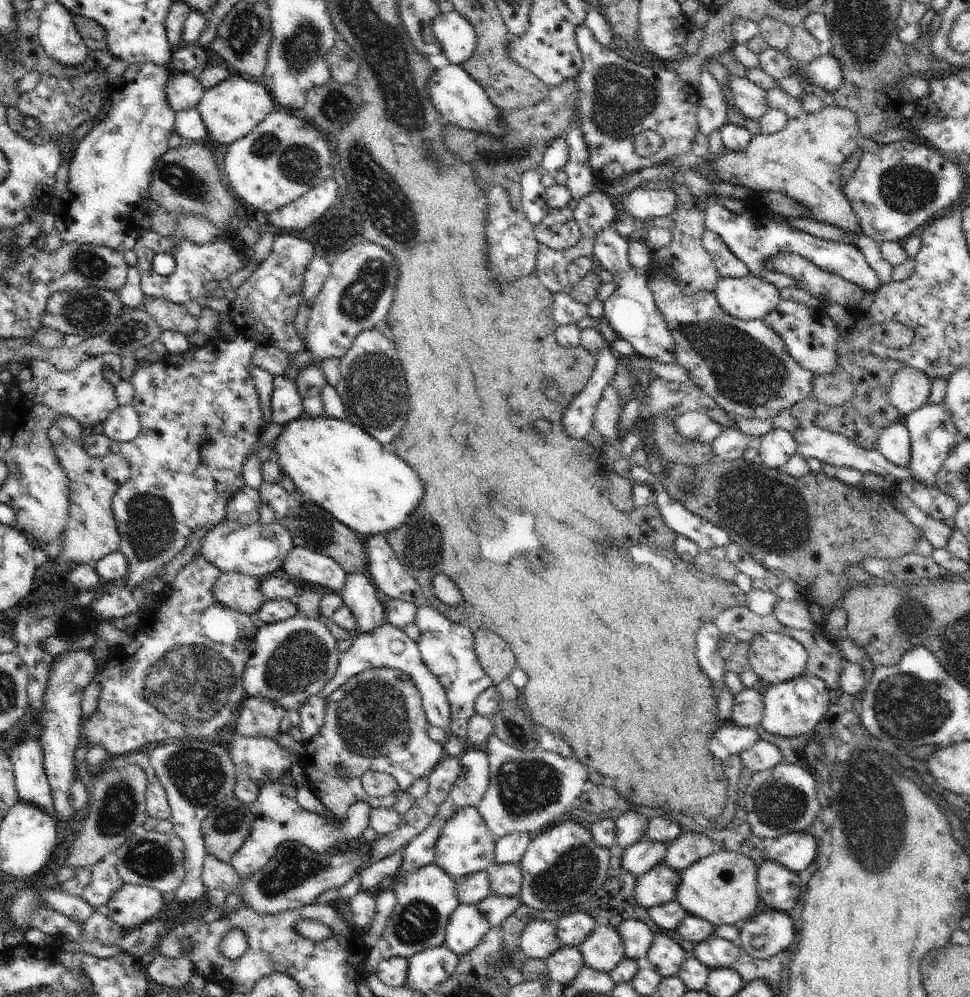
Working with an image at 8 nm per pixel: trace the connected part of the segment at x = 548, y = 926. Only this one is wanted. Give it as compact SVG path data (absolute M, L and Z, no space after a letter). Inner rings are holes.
M530 921L519 938L519 948L528 959L546 960L561 946L557 926L553 921Z

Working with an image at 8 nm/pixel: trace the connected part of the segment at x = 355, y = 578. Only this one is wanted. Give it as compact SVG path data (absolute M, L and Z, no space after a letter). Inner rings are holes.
M350 574L340 593L343 604L352 611L356 619L355 632L360 635L371 633L387 622L385 605L376 598L376 589L368 576Z

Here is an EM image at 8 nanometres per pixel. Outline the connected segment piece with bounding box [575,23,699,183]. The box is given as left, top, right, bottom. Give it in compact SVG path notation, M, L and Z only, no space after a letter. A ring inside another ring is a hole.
M584 23L575 30L575 37L583 58L580 74L576 77L580 91L575 116L579 119L589 152L589 165L596 176L596 182L611 183L613 180L626 177L646 167L658 165L668 157L684 154L691 150L695 136L699 132L697 123L698 88L682 81L676 71L669 71L664 67L646 67L622 58L615 51L602 46L595 39L592 29L589 29ZM642 130L654 130L663 138L660 150L649 157L640 157L634 151L634 138Z

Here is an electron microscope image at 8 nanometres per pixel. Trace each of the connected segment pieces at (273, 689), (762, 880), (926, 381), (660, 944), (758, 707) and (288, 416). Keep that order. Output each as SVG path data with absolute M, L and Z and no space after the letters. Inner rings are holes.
M301 614L258 628L251 644L251 655L245 664L241 683L248 697L285 703L300 712L307 700L317 695L337 671L340 655L337 640L318 619Z
M766 858L757 870L757 889L762 908L786 912L792 910L800 896L798 875L779 862Z
M904 367L892 377L888 389L889 401L899 414L908 416L912 411L927 404L933 382L924 371Z
M659 934L655 935L644 964L656 970L662 977L671 977L682 968L685 960L686 952L676 939Z
M745 688L734 697L730 722L755 730L763 717L763 696L756 690Z
M286 375L273 377L271 400L271 423L284 426L287 422L303 416L305 408L302 404L296 381Z

